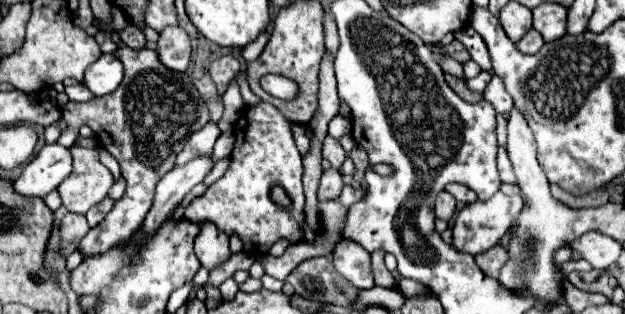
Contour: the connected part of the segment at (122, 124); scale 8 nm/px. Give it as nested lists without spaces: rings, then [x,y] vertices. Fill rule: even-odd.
[[[119,42],[116,51],[117,58],[125,68],[123,82],[109,96],[91,98],[87,102],[67,102],[63,106],[63,120],[67,123],[67,129],[57,140],[58,144],[70,148],[79,127],[87,125],[97,134],[105,132],[107,128],[107,150],[117,158],[121,174],[127,180],[123,198],[117,200],[105,220],[91,228],[81,240],[77,250],[83,258],[95,254],[99,256],[119,244],[125,244],[139,230],[143,216],[147,216],[147,208],[151,208],[155,184],[163,178],[163,172],[169,172],[175,166],[175,158],[183,150],[191,132],[203,128],[209,120],[209,110],[189,76],[167,70],[159,62],[155,50],[135,50]]]

